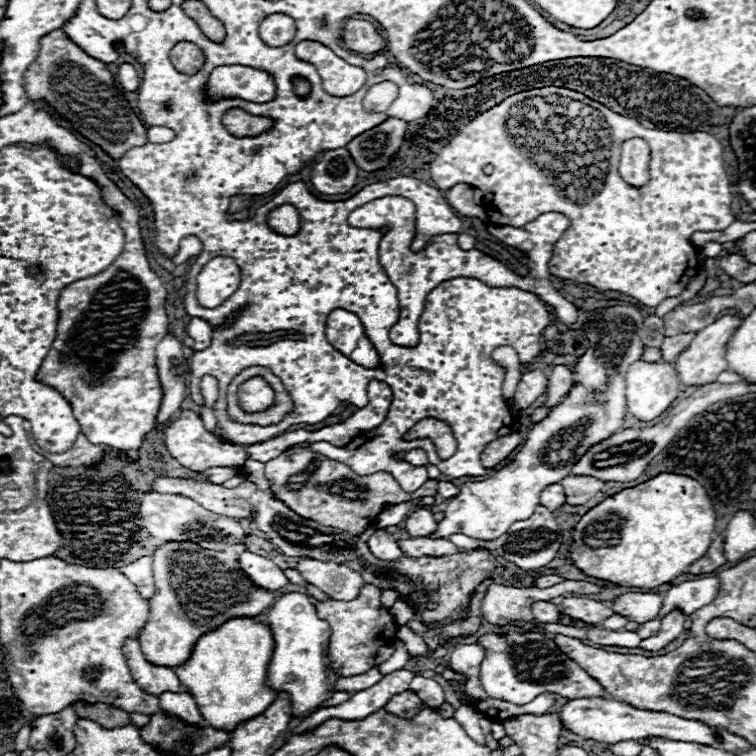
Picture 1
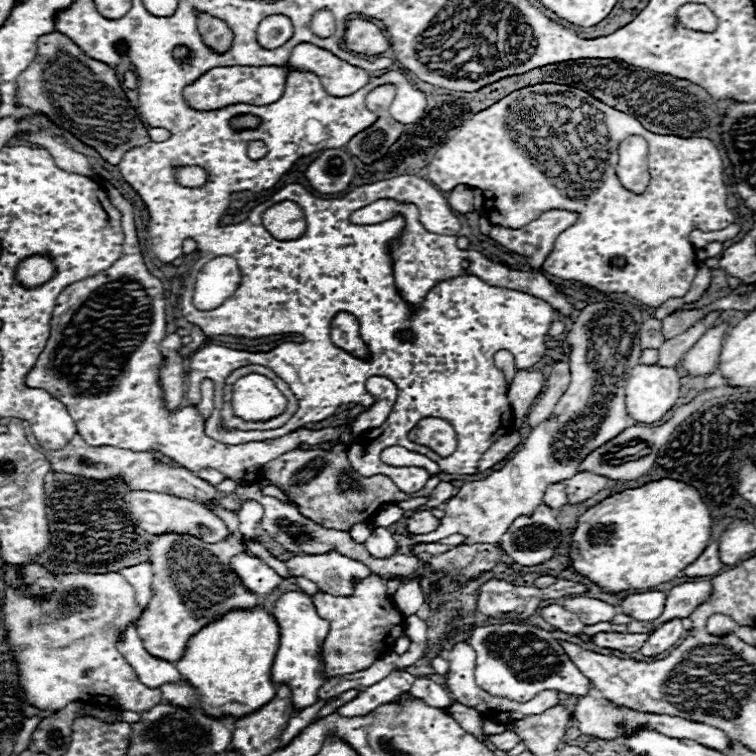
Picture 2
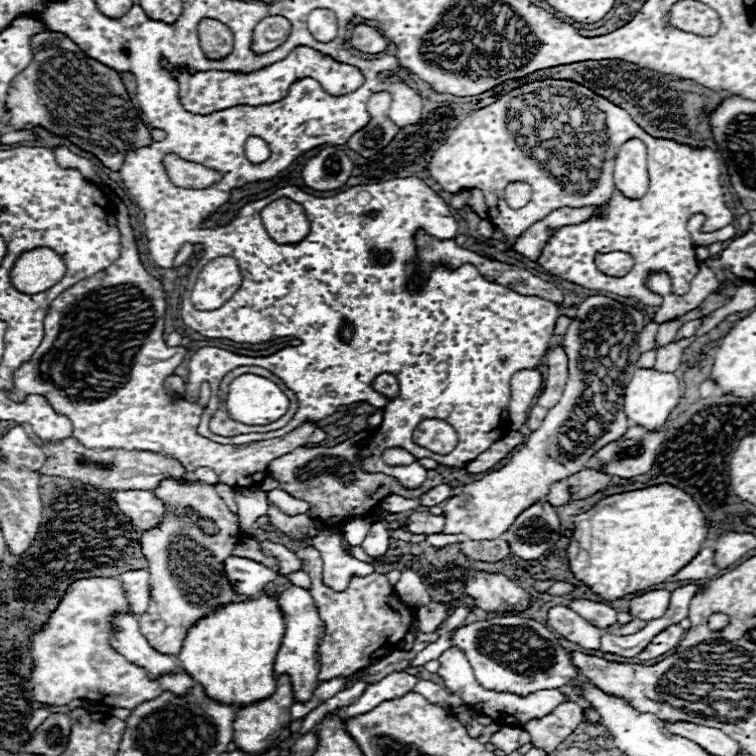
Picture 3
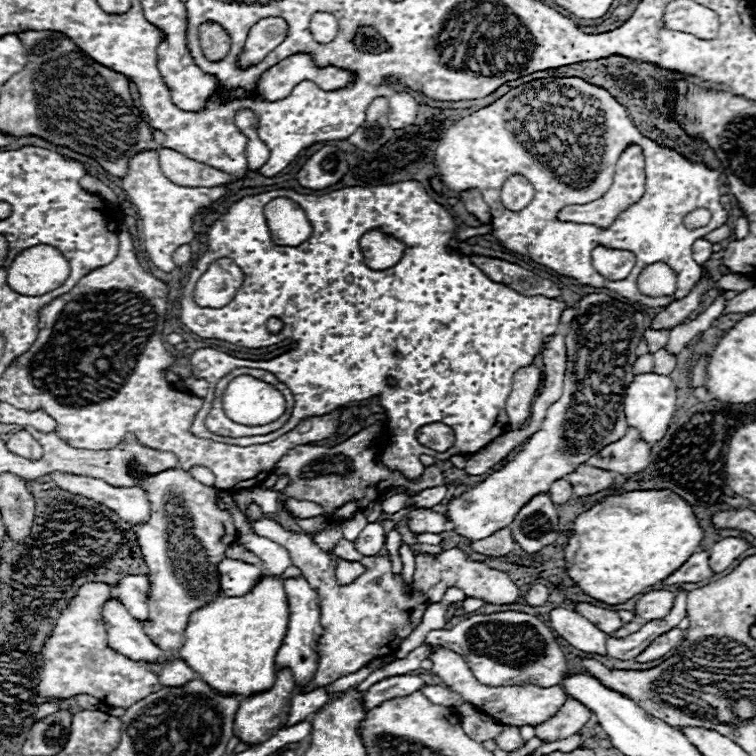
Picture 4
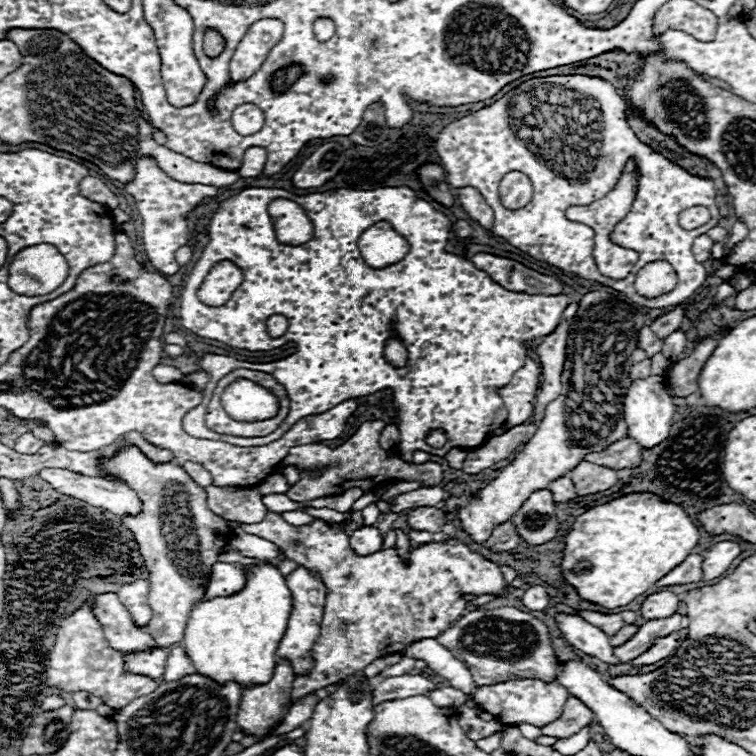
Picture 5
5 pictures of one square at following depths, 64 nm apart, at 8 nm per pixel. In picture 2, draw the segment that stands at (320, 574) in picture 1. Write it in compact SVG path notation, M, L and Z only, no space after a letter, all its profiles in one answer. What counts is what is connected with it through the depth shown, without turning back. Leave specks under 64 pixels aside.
M336 550L316 556L290 556L284 560L292 576L306 576L318 584L324 592L334 596L350 596L352 580L370 576L370 568L358 560L338 554Z

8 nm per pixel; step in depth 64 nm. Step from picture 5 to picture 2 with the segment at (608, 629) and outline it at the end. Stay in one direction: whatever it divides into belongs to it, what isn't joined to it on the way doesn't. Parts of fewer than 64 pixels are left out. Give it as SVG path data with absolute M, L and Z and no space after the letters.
M576 596L576 598L566 598L564 608L570 608L570 612L576 612L578 616L582 616L584 624L598 624L598 622L610 622L618 608L610 606L602 600L594 600L594 598L586 598L586 596Z

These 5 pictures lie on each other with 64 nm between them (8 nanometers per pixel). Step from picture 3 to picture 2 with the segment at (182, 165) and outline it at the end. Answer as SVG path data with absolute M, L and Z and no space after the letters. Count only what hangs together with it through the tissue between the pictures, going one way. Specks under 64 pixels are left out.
M176 166L174 168L174 174L176 174L176 182L178 184L184 184L188 188L198 188L198 186L204 186L208 182L208 172L200 166Z

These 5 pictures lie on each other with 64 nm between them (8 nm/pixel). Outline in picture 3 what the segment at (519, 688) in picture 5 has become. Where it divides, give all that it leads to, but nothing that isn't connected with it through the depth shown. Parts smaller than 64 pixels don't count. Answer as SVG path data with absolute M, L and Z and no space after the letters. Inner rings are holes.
M448 648L438 656L440 668L438 668L438 676L444 680L444 684L448 686L448 690L452 694L458 694L464 704L468 704L474 710L482 710L484 716L490 716L496 724L526 724L528 720L536 720L542 718L546 714L550 714L558 704L564 702L564 694L558 688L550 688L550 690L538 690L532 692L530 696L520 696L520 694L510 694L510 692L494 692L494 690L486 690L482 688L474 674L472 674L472 666L468 664L466 656L458 650L458 648ZM506 714L506 716L500 716Z

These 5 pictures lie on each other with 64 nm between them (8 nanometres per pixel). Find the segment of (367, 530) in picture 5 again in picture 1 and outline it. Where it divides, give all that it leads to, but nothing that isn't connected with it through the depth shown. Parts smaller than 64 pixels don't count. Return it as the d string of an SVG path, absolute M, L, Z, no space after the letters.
M376 530L370 538L368 538L368 548L370 552L380 558L380 560L394 560L398 556L402 556L402 550L398 548L398 544L394 542L392 534L388 534L386 530Z

